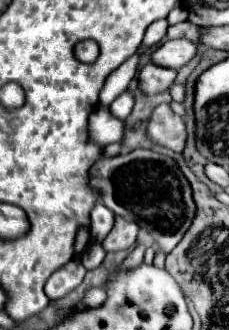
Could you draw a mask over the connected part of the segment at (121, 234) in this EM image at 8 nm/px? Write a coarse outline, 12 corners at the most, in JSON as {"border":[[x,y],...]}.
{"border":[[116,216],[102,240],[106,252],[132,248],[138,224]]}

